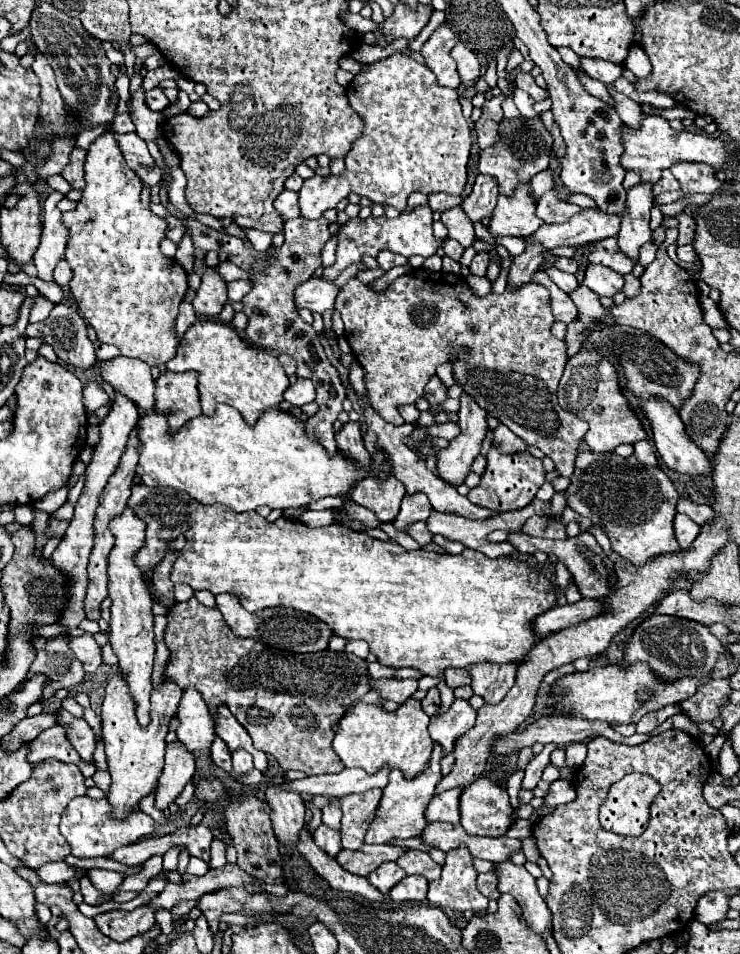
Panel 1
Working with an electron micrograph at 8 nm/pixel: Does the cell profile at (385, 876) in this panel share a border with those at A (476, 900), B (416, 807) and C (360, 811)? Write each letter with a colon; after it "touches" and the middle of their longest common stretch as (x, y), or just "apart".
A: apart
B: apart
C: apart

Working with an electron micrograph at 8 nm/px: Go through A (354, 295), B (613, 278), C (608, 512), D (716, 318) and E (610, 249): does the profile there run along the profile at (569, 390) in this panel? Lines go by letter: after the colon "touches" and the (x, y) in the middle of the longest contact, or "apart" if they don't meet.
A: touches (566, 409)
B: apart
C: touches (600, 452)
D: apart
E: apart

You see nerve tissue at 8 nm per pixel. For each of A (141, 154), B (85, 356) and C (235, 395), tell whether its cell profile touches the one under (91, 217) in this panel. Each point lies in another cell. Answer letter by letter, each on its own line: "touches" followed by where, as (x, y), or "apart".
A: touches (126, 162)
B: touches (80, 314)
C: touches (177, 351)

